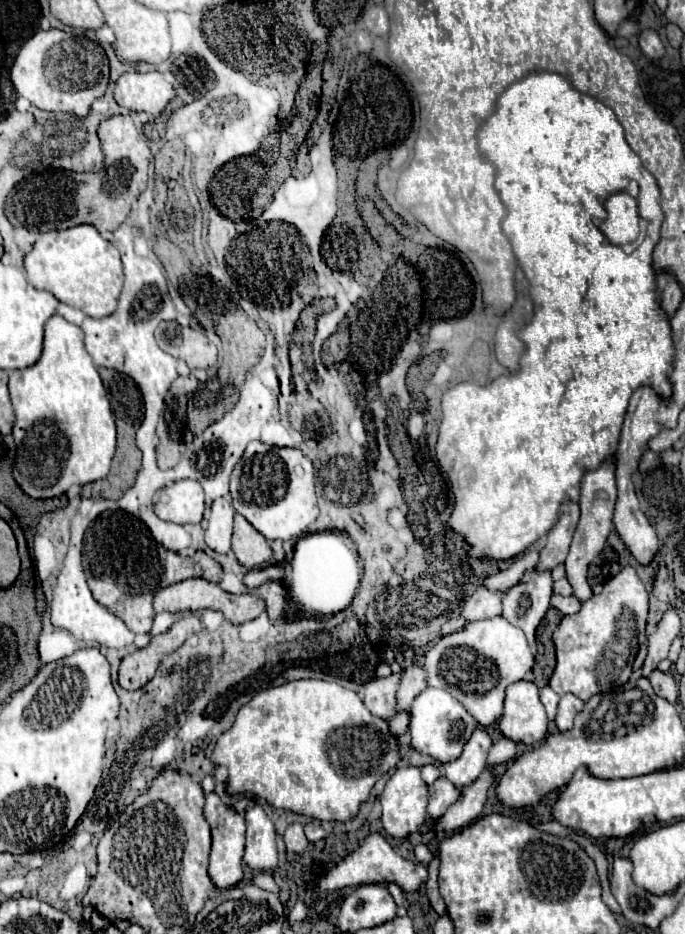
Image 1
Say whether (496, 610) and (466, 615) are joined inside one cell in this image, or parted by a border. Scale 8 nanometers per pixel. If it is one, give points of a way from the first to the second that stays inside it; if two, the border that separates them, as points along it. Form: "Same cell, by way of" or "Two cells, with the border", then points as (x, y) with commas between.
Same cell, by way of (481, 607)

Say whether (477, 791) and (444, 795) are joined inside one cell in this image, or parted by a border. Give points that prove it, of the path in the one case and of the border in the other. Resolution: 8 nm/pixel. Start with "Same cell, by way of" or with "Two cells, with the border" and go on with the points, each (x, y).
Two cells, with the border (432, 822), (442, 818), (448, 811), (448, 808), (460, 797), (461, 789)

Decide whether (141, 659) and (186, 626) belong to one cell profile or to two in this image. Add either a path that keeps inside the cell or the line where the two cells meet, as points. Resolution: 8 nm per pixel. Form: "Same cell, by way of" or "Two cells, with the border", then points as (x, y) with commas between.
Same cell, by way of (160, 647)

